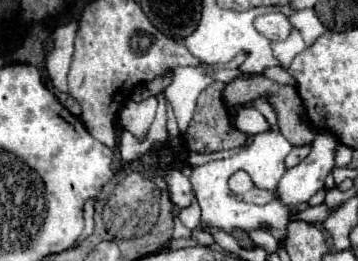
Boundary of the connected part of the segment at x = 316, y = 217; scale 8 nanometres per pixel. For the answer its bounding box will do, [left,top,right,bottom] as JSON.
[289,204,331,224]

